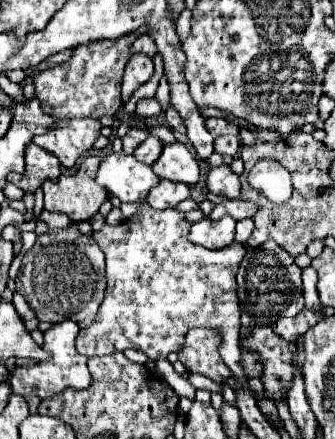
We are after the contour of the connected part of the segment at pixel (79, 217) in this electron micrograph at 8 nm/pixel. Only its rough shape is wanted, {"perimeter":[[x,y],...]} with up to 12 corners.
{"perimeter":[[99,158],[45,180],[45,210],[89,220],[109,198],[95,182]]}

